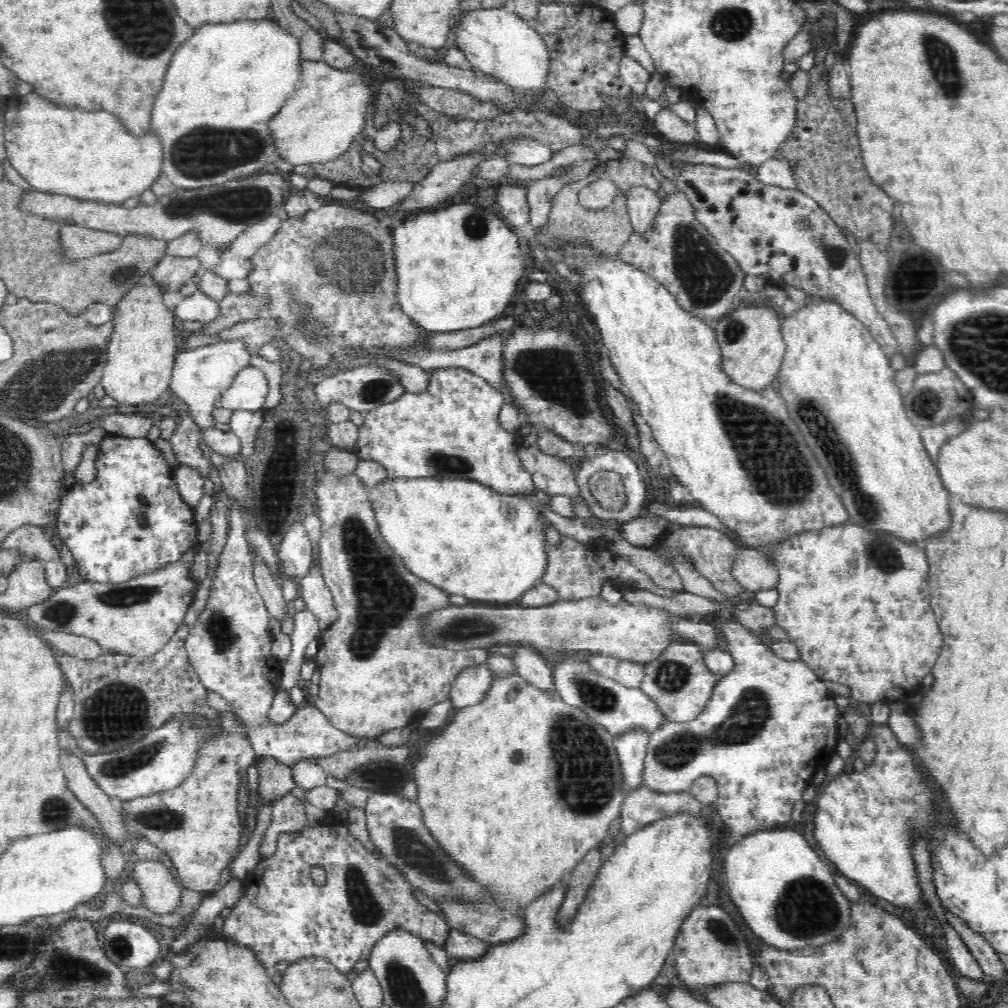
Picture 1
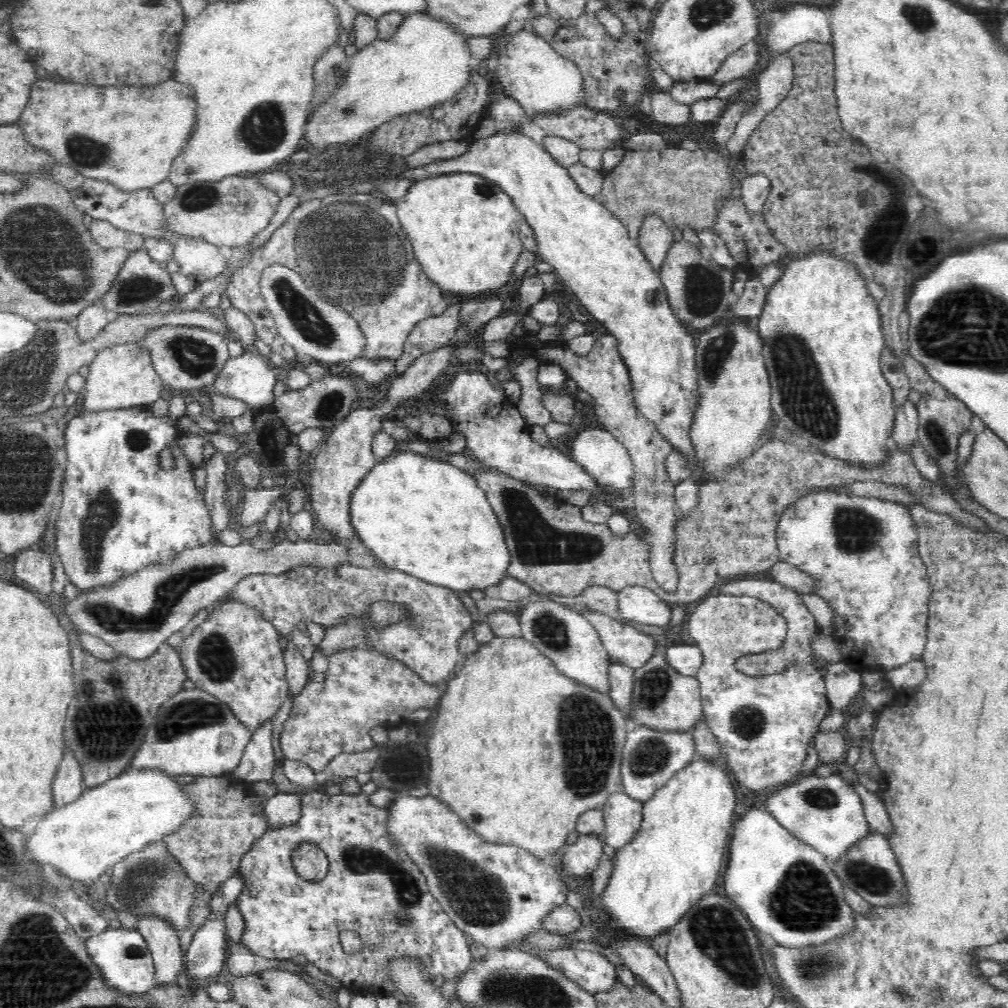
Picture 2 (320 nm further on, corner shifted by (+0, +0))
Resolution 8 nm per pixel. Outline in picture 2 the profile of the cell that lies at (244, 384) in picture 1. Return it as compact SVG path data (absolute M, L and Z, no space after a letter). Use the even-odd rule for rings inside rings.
M243 353L231 358L223 369L214 384L222 397L242 400L252 412L268 404L274 405L278 377L265 357Z

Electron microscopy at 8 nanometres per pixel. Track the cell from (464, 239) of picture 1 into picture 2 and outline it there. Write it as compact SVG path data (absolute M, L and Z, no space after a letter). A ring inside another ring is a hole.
M456 173L442 175L418 181L405 195L394 199L392 203L396 205L397 208L400 228L404 229L404 232L408 234L408 240L410 240L414 251L415 264L420 265L420 270L424 273L424 277L428 279L429 284L436 285L436 289L440 289L442 295L450 298L461 298L458 302L487 300L488 297L494 296L496 290L504 288L504 286L508 284L508 280L512 278L516 263L524 251L524 245L522 244L522 240L520 240L520 222L522 222L522 215L520 215L517 207L514 206L512 199L508 195L505 195L504 191L498 185L493 184L493 182L490 182L488 179L477 177L473 174Z

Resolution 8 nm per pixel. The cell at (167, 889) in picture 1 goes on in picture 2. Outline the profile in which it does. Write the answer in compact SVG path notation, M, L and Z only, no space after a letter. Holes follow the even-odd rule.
M150 912L138 916L137 930L151 950L155 962L155 982L174 983L183 968L183 946L178 928L163 916Z

